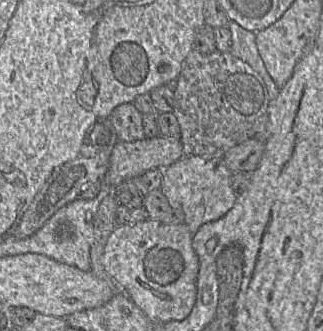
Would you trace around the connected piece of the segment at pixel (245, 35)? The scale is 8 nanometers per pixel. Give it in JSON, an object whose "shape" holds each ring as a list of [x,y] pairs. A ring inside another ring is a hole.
{"shape":[[[230,21],[228,27],[232,37],[232,46],[229,53],[248,63],[262,77],[266,84],[270,100],[275,100],[279,95],[280,89],[267,72],[258,52],[256,33],[242,28],[234,21]]]}

